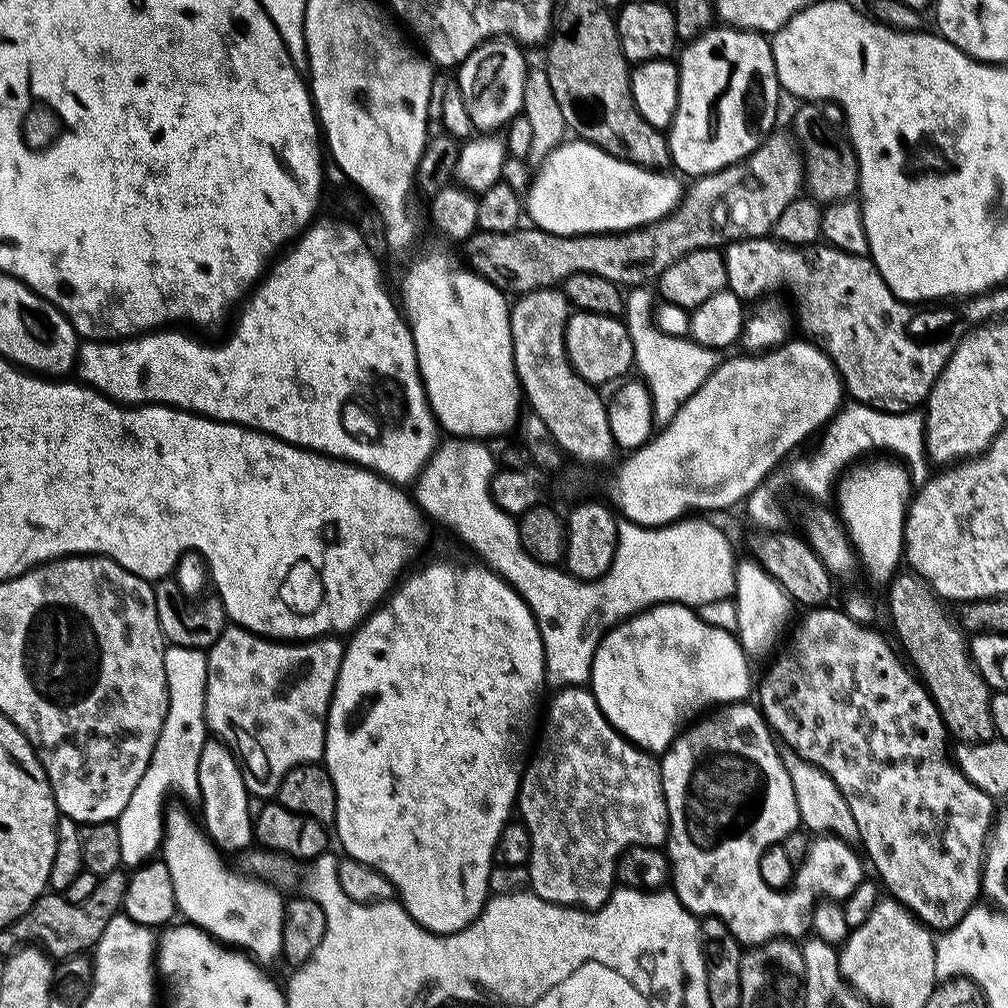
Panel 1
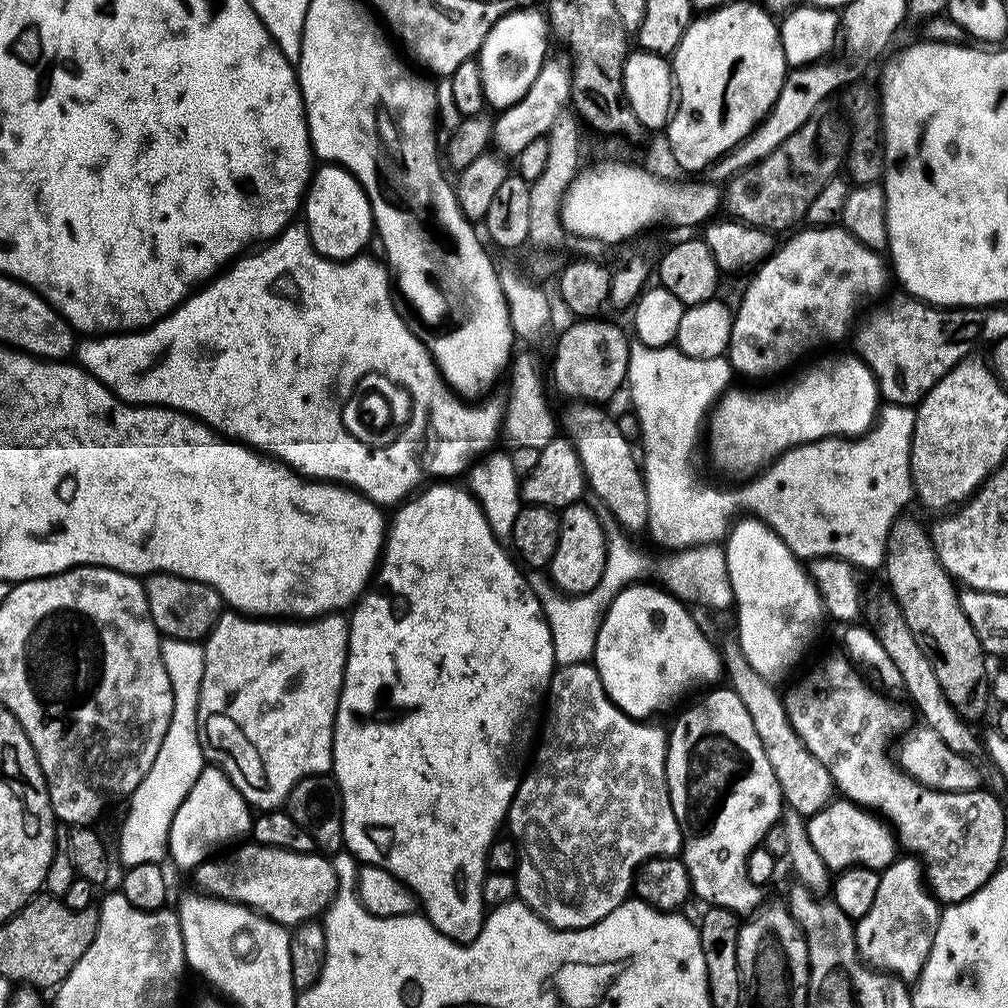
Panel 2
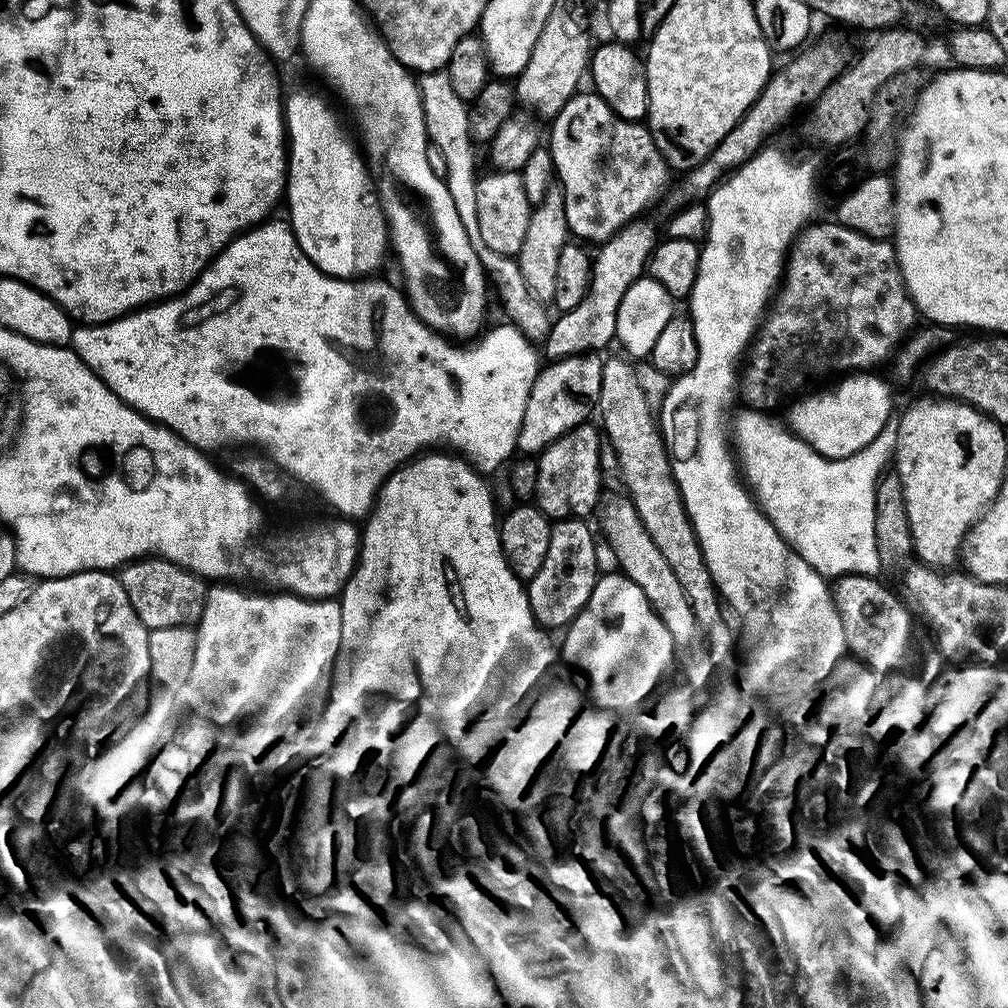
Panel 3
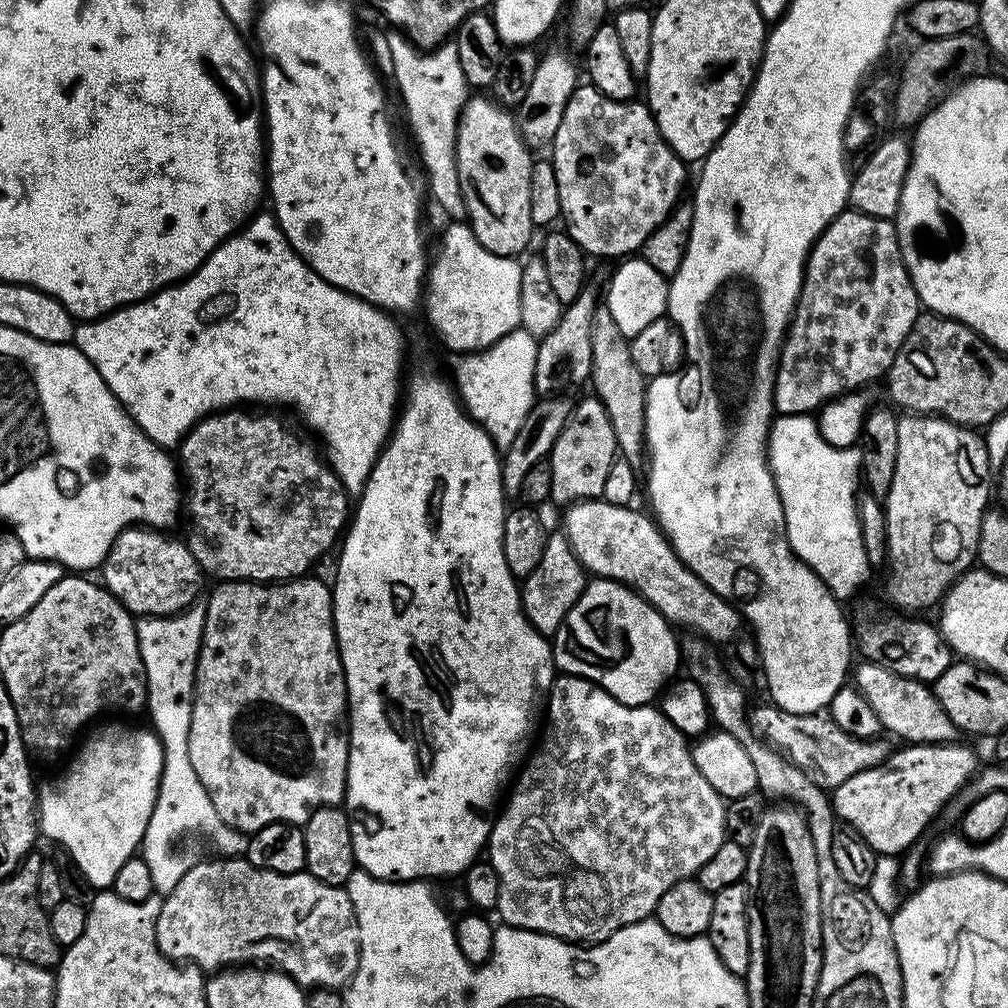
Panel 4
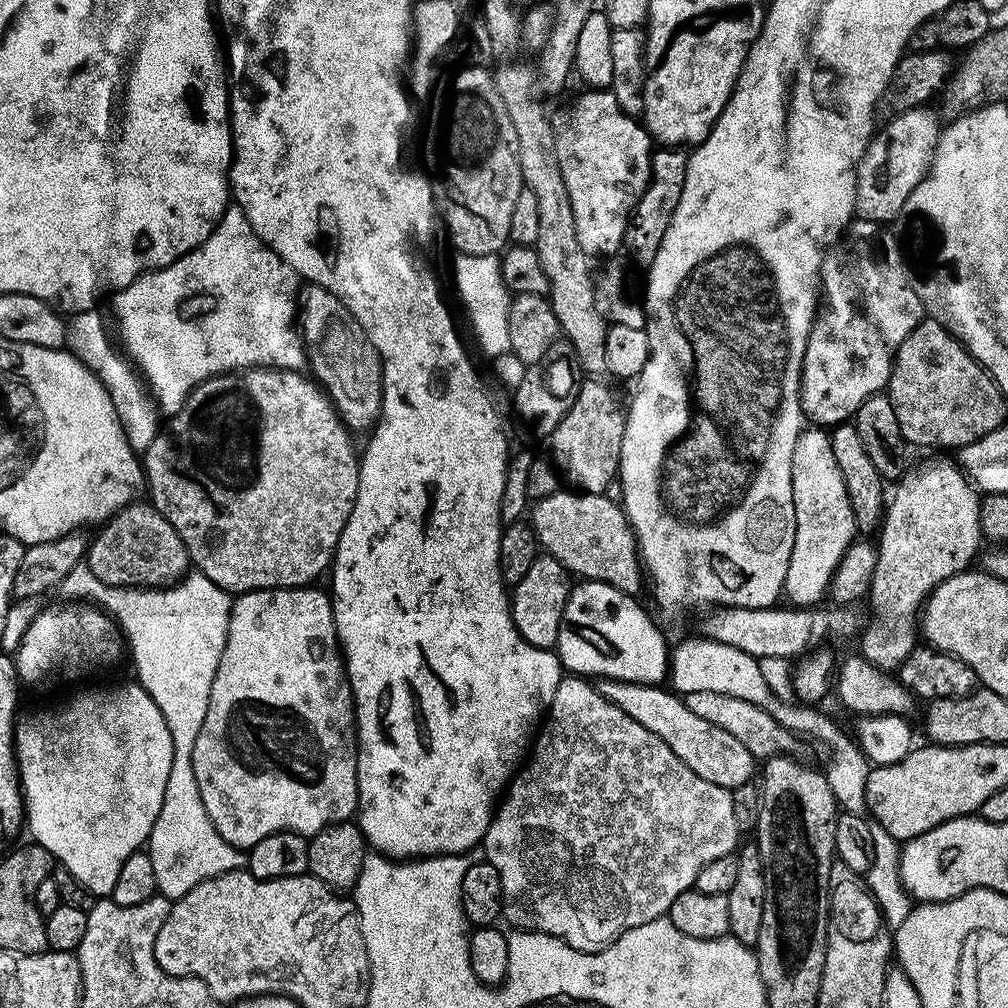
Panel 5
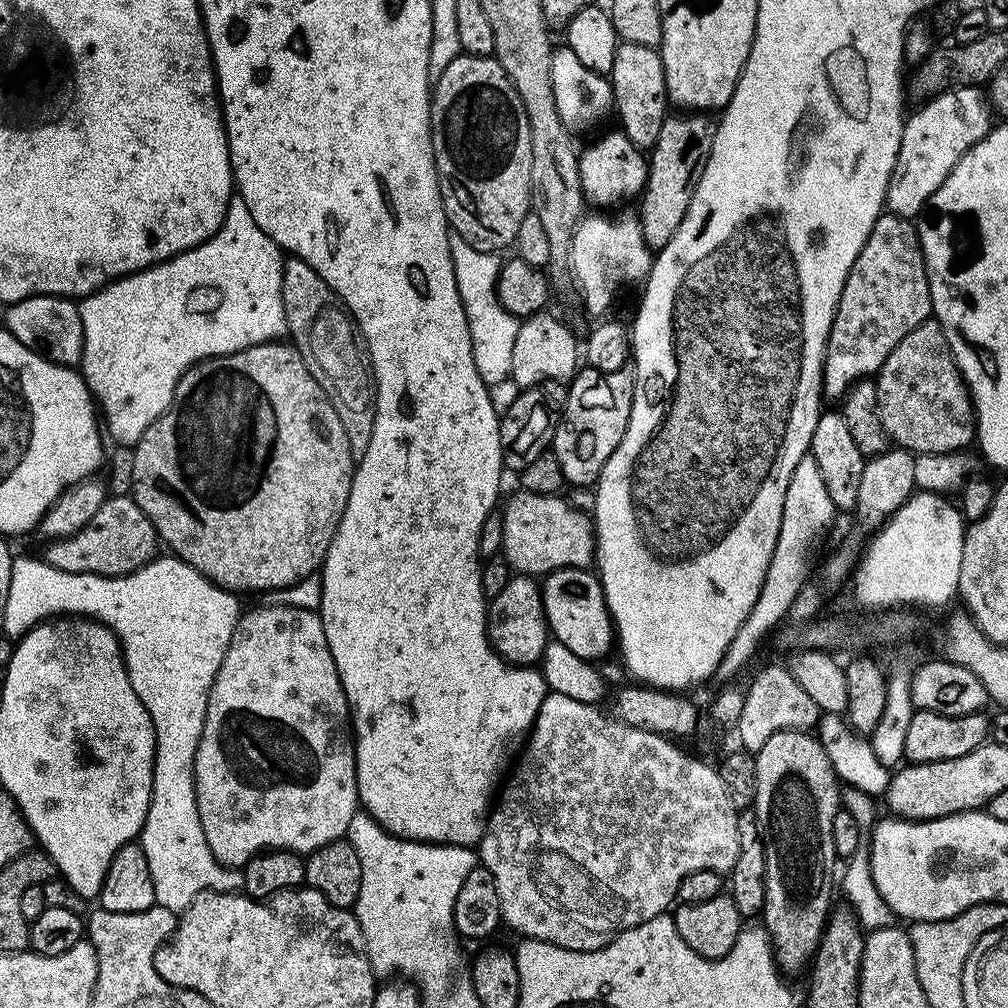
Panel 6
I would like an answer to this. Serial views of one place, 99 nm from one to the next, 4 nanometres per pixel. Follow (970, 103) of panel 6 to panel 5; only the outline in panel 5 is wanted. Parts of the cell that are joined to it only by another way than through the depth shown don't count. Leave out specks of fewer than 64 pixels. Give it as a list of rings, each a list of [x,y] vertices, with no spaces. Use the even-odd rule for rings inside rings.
[[[932,106],[908,109],[891,117],[884,129],[868,141],[868,150],[858,170],[857,191],[863,219],[892,222],[908,208],[908,199],[924,181],[932,166],[942,133],[942,123]]]

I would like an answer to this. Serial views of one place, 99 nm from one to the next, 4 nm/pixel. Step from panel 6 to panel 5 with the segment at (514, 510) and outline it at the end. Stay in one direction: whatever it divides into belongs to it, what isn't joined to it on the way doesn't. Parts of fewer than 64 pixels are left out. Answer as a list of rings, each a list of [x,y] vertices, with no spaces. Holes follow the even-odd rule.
[[[562,488],[546,499],[535,501],[529,513],[530,516],[532,512],[530,530],[537,545],[571,575],[584,580],[601,580],[622,592],[636,594],[642,577],[636,539],[621,505],[610,497]]]

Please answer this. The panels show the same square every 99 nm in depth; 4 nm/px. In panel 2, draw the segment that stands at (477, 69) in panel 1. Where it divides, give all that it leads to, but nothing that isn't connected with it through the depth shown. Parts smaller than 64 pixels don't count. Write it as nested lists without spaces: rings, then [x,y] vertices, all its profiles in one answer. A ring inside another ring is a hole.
[[[529,6],[523,10],[507,12],[502,19],[494,22],[494,26],[480,43],[479,78],[484,103],[489,109],[503,110],[514,106],[514,102],[518,102],[522,94],[530,90],[534,78],[538,78],[538,70],[549,55],[548,21],[543,11],[535,12],[534,8]]]

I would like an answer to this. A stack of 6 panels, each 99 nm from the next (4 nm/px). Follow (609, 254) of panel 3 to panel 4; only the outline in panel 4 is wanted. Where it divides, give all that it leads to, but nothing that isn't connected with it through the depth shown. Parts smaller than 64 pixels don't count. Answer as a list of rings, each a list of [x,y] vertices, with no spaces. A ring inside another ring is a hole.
[[[584,290],[562,311],[558,324],[536,345],[534,386],[541,397],[555,397],[563,388],[572,388],[592,375],[590,334],[596,317],[598,301],[594,293]]]

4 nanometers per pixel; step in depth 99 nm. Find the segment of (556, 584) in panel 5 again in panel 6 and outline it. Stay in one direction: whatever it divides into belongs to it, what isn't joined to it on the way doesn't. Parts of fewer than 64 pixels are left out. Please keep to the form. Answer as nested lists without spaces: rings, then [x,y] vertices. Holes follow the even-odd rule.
[[[509,575],[502,594],[491,597],[488,604],[488,640],[492,649],[517,666],[536,666],[541,663],[550,641],[547,616],[544,613],[541,585],[529,575]]]

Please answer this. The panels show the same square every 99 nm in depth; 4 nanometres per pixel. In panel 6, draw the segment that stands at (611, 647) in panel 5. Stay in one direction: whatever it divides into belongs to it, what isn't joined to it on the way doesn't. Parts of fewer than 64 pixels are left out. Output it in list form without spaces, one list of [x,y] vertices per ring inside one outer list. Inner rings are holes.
[[[564,568],[545,575],[541,583],[544,613],[553,639],[570,648],[576,656],[595,660],[606,655],[614,644],[614,625],[599,577],[589,569]]]

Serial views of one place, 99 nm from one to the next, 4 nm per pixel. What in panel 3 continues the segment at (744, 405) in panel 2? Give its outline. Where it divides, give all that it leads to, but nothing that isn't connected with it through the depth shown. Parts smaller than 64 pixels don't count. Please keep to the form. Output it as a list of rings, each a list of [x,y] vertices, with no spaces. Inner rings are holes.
[[[868,370],[848,374],[837,379],[833,388],[804,394],[809,396],[801,395],[791,405],[793,408],[788,412],[787,427],[828,460],[841,460],[853,456],[858,450],[870,446],[870,442],[878,438],[886,422],[894,416],[892,392],[888,389],[887,382],[876,375],[880,374],[873,374]]]

